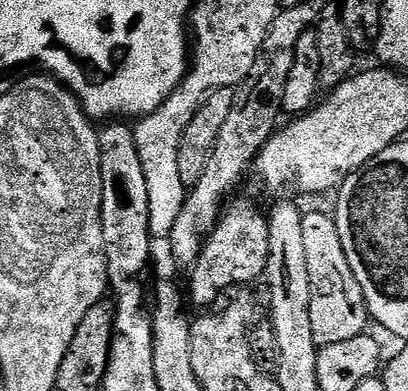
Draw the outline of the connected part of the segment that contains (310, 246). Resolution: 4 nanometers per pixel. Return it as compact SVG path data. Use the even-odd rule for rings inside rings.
M307 211L303 218L305 261L308 262L308 275L311 283L311 318L312 333L318 348L333 346L335 342L348 342L348 338L356 338L367 331L366 324L371 323L370 311L364 298L364 290L360 290L360 282L356 282L356 274L352 274L352 266L348 266L348 254L344 254L344 242L340 242L340 230L336 226L333 215L327 212Z

